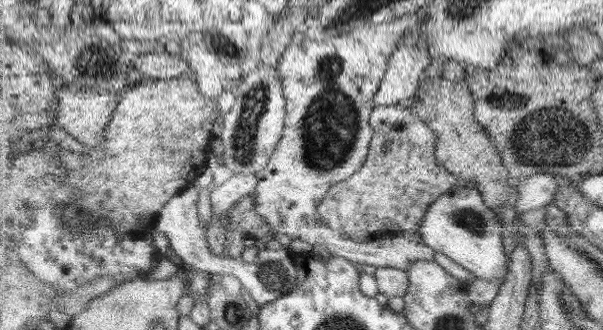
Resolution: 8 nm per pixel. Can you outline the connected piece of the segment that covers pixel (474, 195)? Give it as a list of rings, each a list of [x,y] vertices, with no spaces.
[[[455,186],[434,201],[425,214],[425,221],[418,229],[424,242],[436,252],[443,253],[473,272],[476,278],[493,281],[500,279],[501,284],[510,272],[510,258],[503,250],[503,228],[501,215],[486,206],[482,193],[476,188]]]

